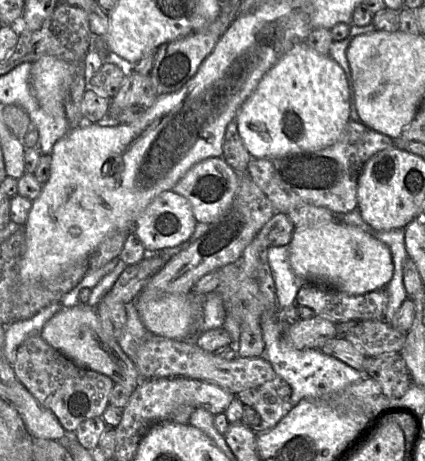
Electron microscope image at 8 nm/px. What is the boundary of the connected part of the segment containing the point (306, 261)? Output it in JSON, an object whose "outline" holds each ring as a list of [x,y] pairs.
{"outline":[[[333,220],[322,226],[294,229],[287,245],[294,274],[304,283],[321,284],[349,295],[385,288],[394,273],[389,247],[359,227]]]}

